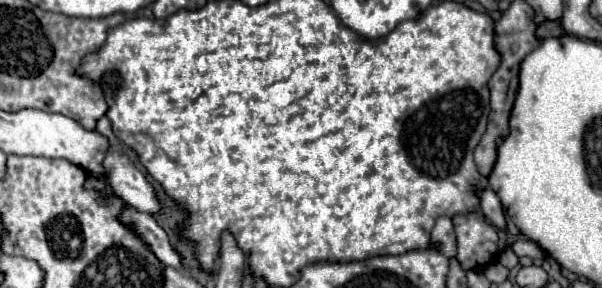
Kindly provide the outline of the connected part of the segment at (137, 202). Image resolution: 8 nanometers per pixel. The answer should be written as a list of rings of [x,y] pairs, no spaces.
[[[102,117],[98,121],[96,131],[108,139],[108,151],[104,155],[102,167],[106,173],[106,179],[110,181],[114,193],[124,199],[128,205],[144,211],[144,213],[158,213],[160,205],[154,197],[152,185],[146,181],[146,177],[134,167],[134,163],[128,159],[128,155],[122,149],[122,143],[112,133],[110,121]]]

